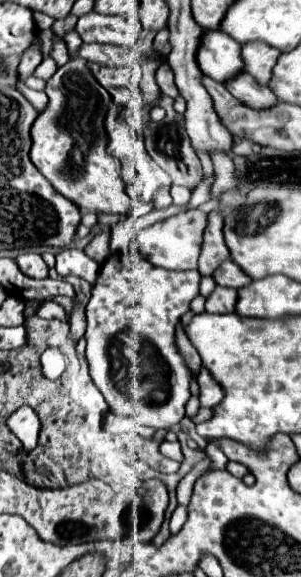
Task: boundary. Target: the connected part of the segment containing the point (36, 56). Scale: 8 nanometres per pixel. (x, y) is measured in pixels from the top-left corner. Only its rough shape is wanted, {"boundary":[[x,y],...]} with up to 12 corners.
{"boundary":[[39,37],[23,53],[19,63],[21,79],[29,77],[43,61]]}

